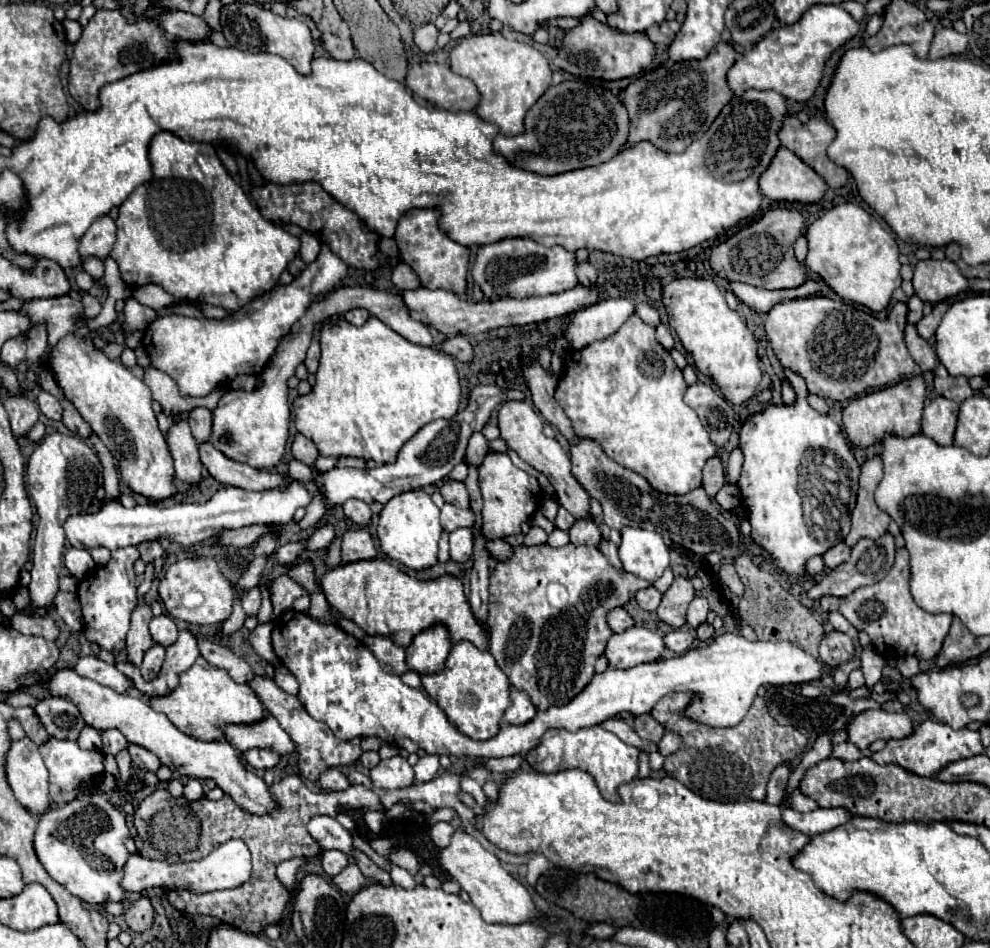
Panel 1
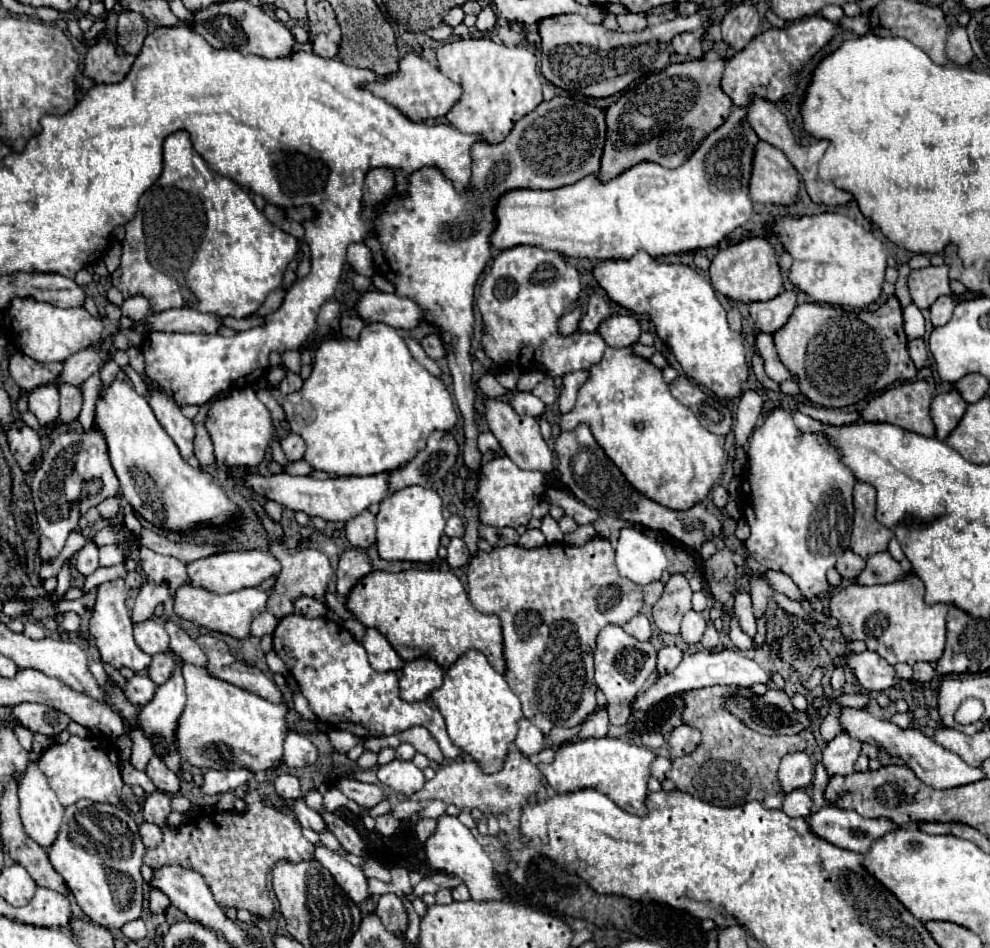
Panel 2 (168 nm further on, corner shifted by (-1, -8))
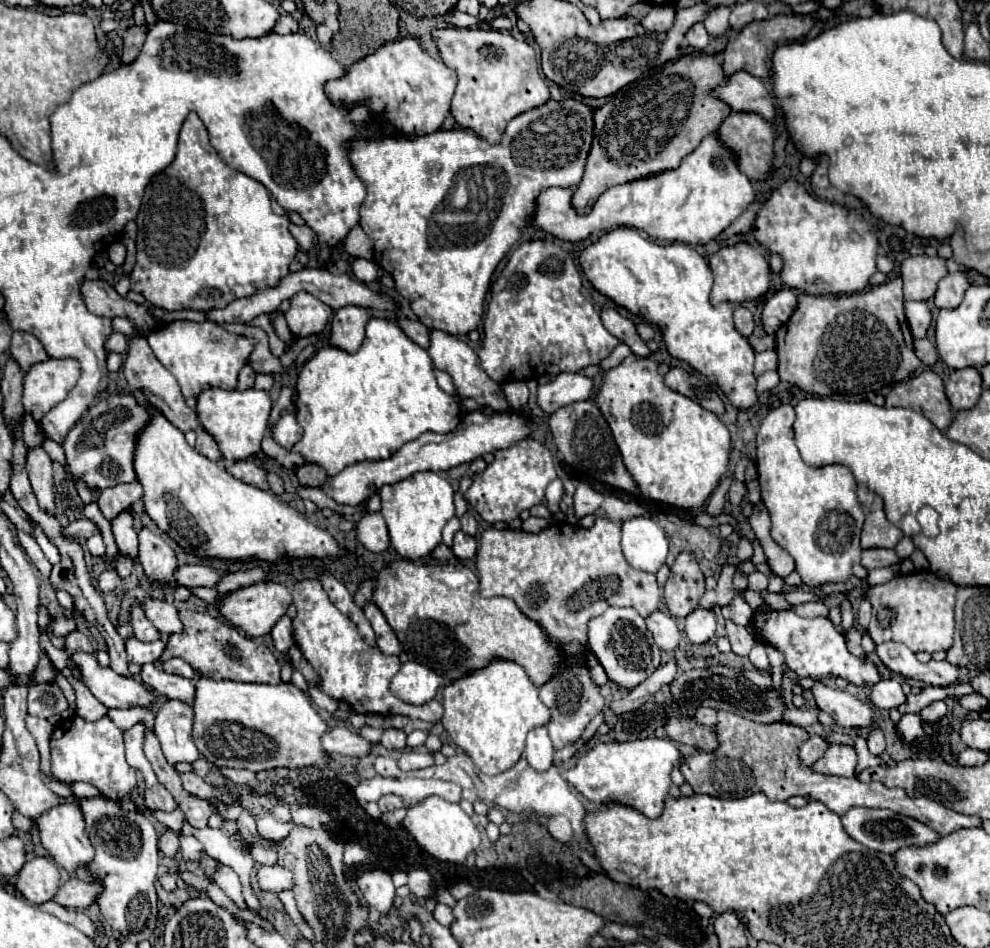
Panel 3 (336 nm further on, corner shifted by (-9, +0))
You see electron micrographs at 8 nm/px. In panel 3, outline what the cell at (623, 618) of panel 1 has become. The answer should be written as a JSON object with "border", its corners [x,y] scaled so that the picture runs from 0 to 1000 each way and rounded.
{"border":[[[662,643],[660,648],[656,648],[652,652],[654,656],[654,665],[660,669],[662,673],[662,679],[668,684],[668,686],[682,686],[684,684],[684,677],[686,677],[686,662],[682,658],[682,652],[668,646],[668,643]]]}

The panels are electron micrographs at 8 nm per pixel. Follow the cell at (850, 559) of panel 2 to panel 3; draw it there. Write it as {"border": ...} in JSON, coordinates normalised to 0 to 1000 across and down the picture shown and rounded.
{"border":[[[876,578],[870,584],[870,597],[876,601],[882,599],[892,599],[892,597],[900,597],[902,593],[906,593],[906,584],[904,580],[894,580],[894,578]]]}

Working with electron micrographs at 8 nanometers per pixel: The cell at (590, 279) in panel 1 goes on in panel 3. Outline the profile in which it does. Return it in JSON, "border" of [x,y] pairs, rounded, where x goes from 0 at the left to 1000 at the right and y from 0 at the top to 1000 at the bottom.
{"border":[[[609,325],[607,327],[607,338],[609,338],[609,344],[619,352],[623,354],[627,361],[631,361],[633,365],[637,365],[637,369],[645,376],[656,376],[656,367],[654,363],[645,357],[645,352],[641,350],[641,344],[635,335],[627,333],[621,325]]]}

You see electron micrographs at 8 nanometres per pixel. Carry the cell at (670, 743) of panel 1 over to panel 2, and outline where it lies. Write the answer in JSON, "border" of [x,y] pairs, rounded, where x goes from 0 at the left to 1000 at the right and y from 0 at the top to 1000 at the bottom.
{"border":[[[688,764],[676,776],[676,793],[680,800],[692,797],[692,795],[698,795],[706,783],[708,783],[708,772],[700,766]]]}

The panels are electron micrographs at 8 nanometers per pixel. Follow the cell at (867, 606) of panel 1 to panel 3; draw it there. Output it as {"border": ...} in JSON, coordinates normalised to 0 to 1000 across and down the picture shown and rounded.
{"border":[[[924,603],[924,605],[906,605],[902,612],[886,618],[878,618],[874,624],[874,633],[880,635],[882,646],[880,646],[880,673],[884,679],[896,677],[896,675],[906,675],[912,677],[920,688],[948,688],[948,686],[959,686],[964,678],[965,650],[964,640],[966,636],[967,618],[961,614],[955,614],[946,610],[942,603]]]}

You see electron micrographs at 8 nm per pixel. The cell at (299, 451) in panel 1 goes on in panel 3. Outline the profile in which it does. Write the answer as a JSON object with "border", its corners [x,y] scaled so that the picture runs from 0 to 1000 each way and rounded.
{"border":[[[286,437],[280,449],[276,451],[276,464],[286,473],[296,473],[306,460],[306,451],[300,447],[298,439]]]}

